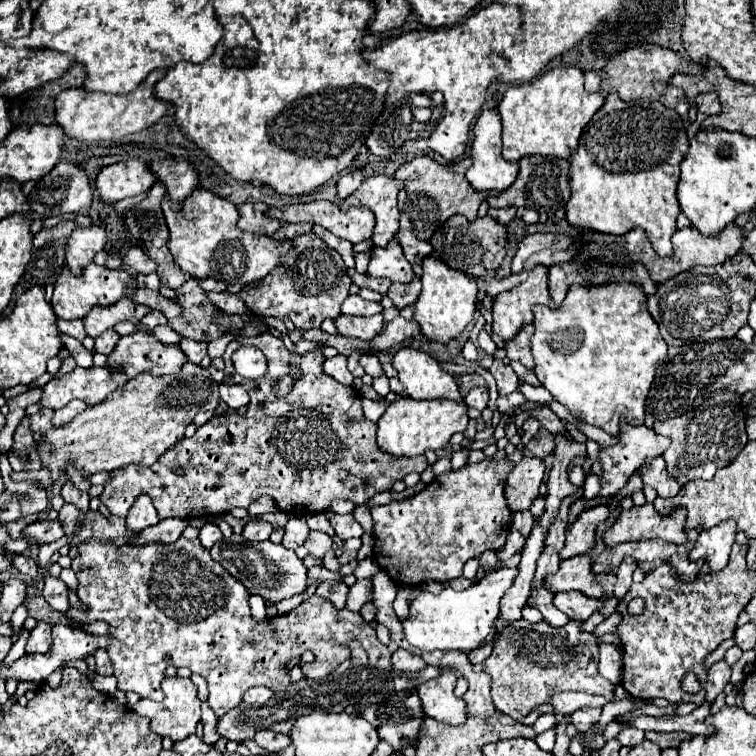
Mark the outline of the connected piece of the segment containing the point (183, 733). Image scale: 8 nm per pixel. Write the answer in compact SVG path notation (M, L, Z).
M165 678L163 680L163 692L165 692L165 700L163 702L151 702L141 698L133 710L139 716L147 716L151 720L151 730L159 736L169 736L173 742L177 740L185 740L187 736L195 734L195 726L199 722L199 706L201 702L197 700L197 686L191 682L191 678Z

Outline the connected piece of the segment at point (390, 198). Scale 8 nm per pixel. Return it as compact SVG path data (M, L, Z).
M369 176L365 182L341 202L341 208L349 206L367 206L375 214L375 230L373 244L387 246L387 242L395 236L399 228L399 210L397 210L397 194L401 190L401 182L389 176Z

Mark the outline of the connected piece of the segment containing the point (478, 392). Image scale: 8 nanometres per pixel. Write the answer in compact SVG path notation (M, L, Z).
M475 386L465 394L465 404L471 408L477 408L477 410L485 410L487 400L489 400L489 394L487 394L487 388L483 388L483 386Z

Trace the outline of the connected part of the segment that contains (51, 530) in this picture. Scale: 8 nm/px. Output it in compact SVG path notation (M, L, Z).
M37 520L31 522L25 530L23 530L23 538L31 540L35 544L49 544L55 542L63 536L63 528L59 526L59 522L51 522L51 520Z

